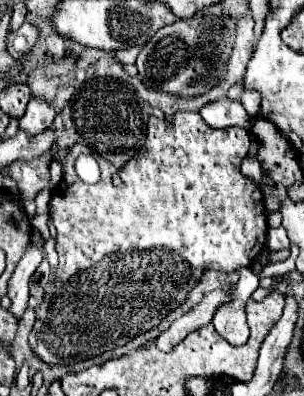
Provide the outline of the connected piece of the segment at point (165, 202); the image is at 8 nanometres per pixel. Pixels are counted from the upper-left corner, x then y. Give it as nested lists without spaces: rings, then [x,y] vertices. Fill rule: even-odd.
[[[190,111],[176,113],[172,123],[152,117],[150,123],[148,123],[148,139],[146,139],[142,151],[138,155],[134,155],[128,163],[124,163],[122,169],[114,167],[102,155],[92,153],[86,145],[76,143],[76,145],[68,147],[68,155],[58,159],[60,165],[62,165],[62,171],[64,171],[62,183],[52,191],[52,201],[50,201],[50,213],[52,213],[52,219],[54,219],[54,225],[56,225],[56,231],[58,231],[56,251],[58,251],[58,257],[60,257],[60,265],[58,265],[58,271],[56,271],[56,279],[46,289],[44,303],[36,311],[36,323],[34,323],[34,329],[30,333],[32,351],[38,353],[38,357],[42,357],[44,363],[50,363],[50,365],[68,365],[68,363],[84,361],[84,359],[90,359],[90,357],[98,357],[98,355],[102,355],[106,351],[112,351],[112,349],[116,349],[120,345],[126,345],[128,341],[132,341],[140,333],[146,333],[146,331],[150,331],[154,327],[158,327],[168,317],[168,313],[172,313],[176,307],[180,307],[188,299],[190,291],[200,281],[200,275],[204,271],[214,269],[214,271],[234,273],[234,271],[240,271],[242,267],[250,267],[256,259],[260,259],[260,253],[264,253],[266,247],[268,247],[266,245],[266,241],[268,241],[268,237],[266,237],[268,235],[268,221],[266,221],[266,207],[264,207],[264,197],[262,197],[260,187],[250,183],[248,179],[244,179],[244,175],[240,173],[240,163],[246,157],[248,147],[250,145],[248,145],[248,131],[246,129],[230,127],[226,131],[216,131],[216,129],[208,127],[206,123],[202,123],[200,113],[190,113]],[[82,153],[92,153],[94,159],[100,165],[102,177],[100,177],[100,181],[96,185],[84,183],[74,171],[74,161]],[[112,175],[118,175],[124,181],[124,189],[114,189]]]

